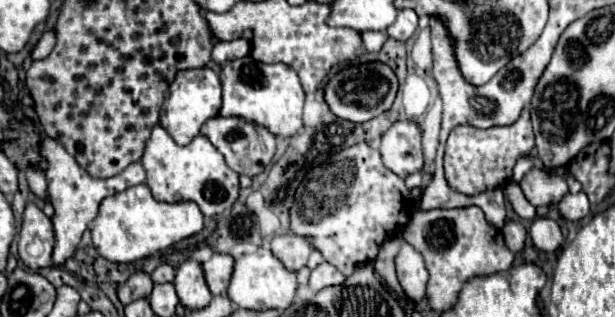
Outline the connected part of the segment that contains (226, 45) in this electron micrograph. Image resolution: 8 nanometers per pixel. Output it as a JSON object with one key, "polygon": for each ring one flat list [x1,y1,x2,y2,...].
{"polygon":[[244,38,230,40,230,42,216,42,212,48,212,60,218,64,224,64,228,60,242,58,250,52,250,42]]}

